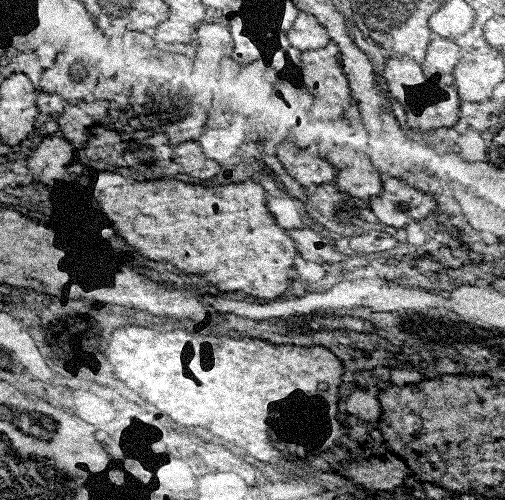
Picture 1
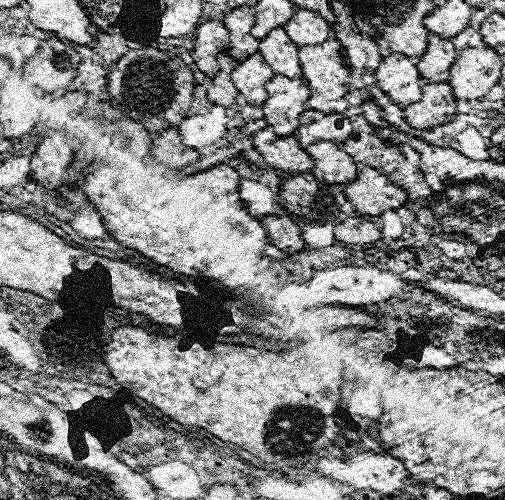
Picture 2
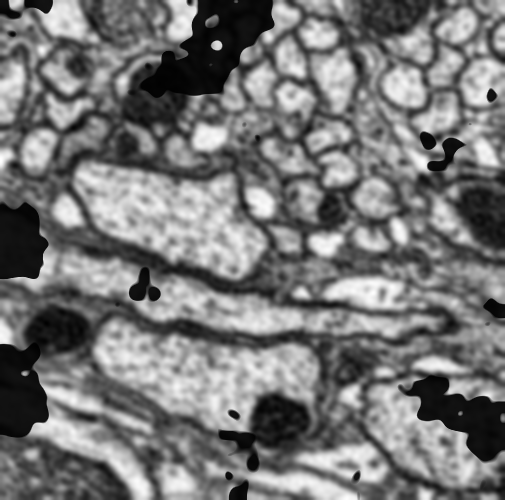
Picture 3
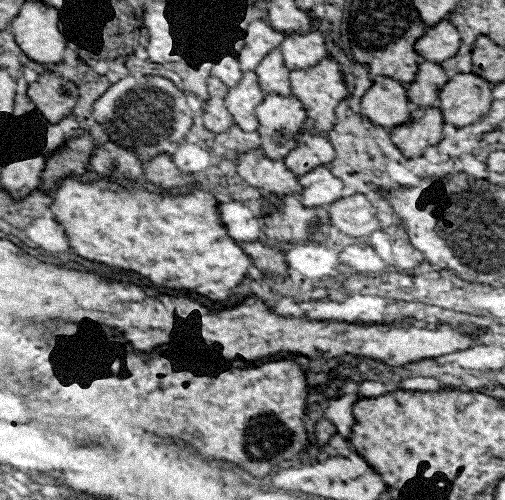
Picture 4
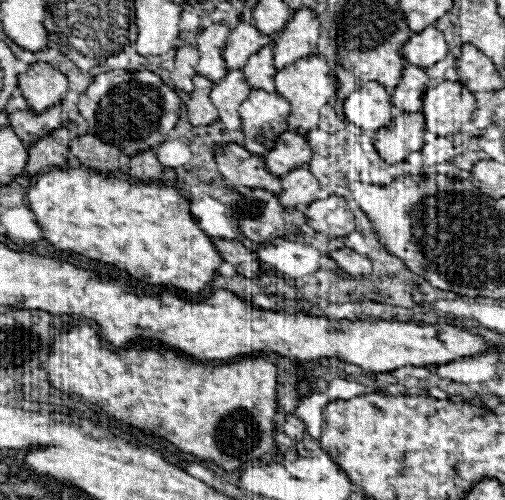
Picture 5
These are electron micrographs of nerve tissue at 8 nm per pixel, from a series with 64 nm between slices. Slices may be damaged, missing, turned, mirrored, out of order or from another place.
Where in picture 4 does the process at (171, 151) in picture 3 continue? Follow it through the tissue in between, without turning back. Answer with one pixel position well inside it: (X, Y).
(160, 171)

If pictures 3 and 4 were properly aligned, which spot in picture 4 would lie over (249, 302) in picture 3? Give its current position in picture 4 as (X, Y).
(239, 322)

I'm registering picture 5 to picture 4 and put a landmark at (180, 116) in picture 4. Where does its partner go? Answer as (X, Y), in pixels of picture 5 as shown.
(166, 112)

